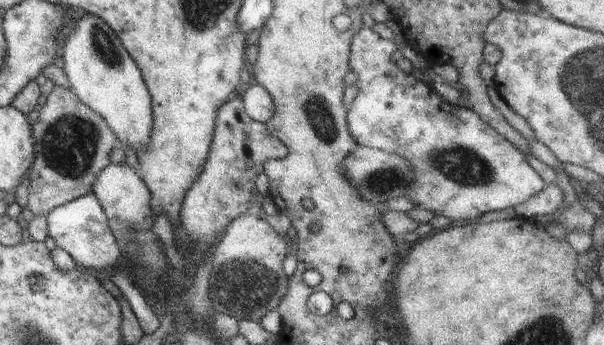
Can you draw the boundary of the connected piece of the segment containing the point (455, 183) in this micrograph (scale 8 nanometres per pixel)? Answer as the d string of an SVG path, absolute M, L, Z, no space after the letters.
M363 26L351 41L349 71L355 73L358 88L353 104L347 110L347 126L358 145L398 154L413 167L415 180L404 196L416 206L435 215L445 215L452 224L470 223L487 211L516 207L535 196L546 183L524 159L523 153L495 129L486 125L473 109L462 108L441 100L431 85L415 78L392 60L396 45L385 40L372 28Z

